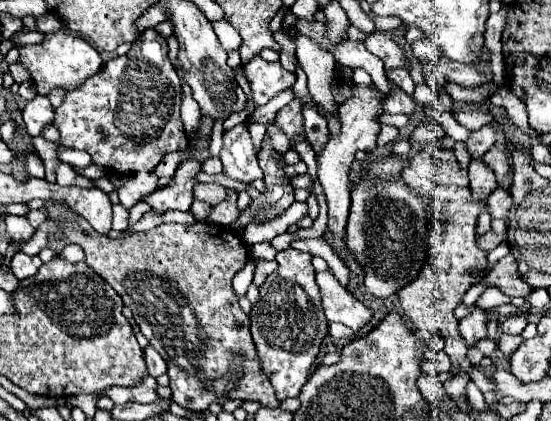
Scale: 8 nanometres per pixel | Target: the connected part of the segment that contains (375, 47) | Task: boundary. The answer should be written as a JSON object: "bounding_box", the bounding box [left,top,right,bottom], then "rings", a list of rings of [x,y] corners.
{"bounding_box":[365,32,403,70],"rings":[[[381,32],[381,34],[373,34],[373,36],[367,36],[365,40],[365,48],[375,54],[377,58],[383,60],[385,64],[385,70],[391,70],[391,68],[401,68],[403,66],[403,50],[391,40],[389,32]]]}

